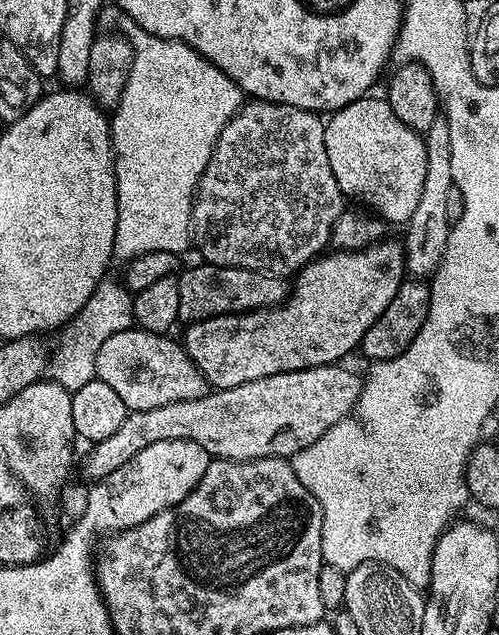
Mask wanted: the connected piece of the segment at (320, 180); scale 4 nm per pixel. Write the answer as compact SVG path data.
M262 101L244 102L238 113L227 122L225 129L221 129L213 153L209 157L209 165L205 165L205 173L199 178L199 184L195 187L195 199L191 202L191 242L194 250L199 250L206 262L216 263L218 267L240 267L280 277L291 277L330 244L333 225L345 210L345 196L337 185L337 177L333 177L333 169L329 169L329 156L325 154L324 126L324 120L316 112L297 109L293 105Z

